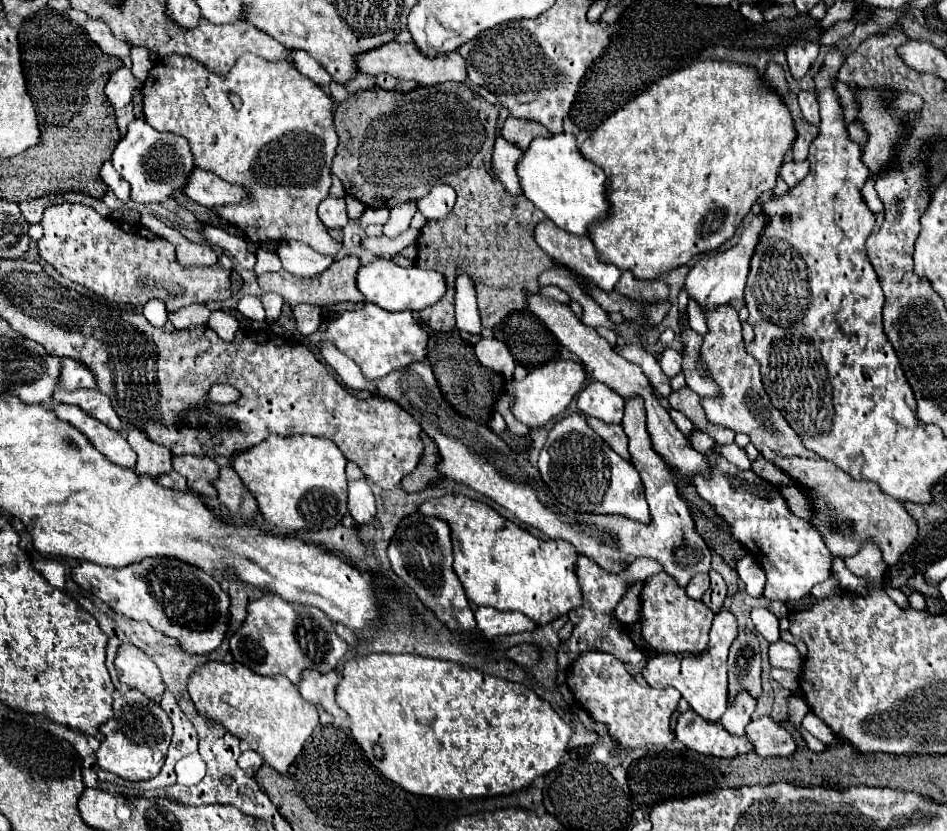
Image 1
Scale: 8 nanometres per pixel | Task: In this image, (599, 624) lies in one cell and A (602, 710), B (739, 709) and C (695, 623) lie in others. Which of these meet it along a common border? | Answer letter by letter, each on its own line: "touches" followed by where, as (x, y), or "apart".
A: touches (600, 651)
B: apart
C: touches (652, 575)

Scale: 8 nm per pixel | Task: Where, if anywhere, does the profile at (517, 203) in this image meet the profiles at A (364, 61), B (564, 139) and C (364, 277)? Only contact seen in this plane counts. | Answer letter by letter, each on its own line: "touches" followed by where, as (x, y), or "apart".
A: touches (442, 82)
B: touches (535, 205)
C: touches (445, 280)

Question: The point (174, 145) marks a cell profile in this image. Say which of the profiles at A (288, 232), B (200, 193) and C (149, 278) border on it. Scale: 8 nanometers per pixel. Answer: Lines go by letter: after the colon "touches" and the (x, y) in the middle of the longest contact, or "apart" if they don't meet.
A: touches (174, 133)
B: touches (188, 178)
C: apart

